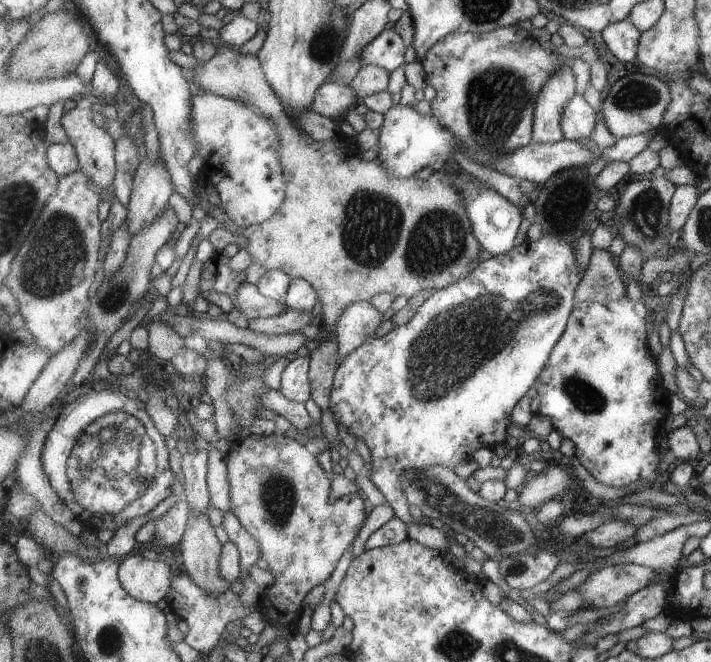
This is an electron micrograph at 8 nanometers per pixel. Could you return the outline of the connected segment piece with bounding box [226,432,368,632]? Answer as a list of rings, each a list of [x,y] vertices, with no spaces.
[[[276,432],[265,436],[251,434],[247,438],[237,442],[237,444],[235,444],[235,446],[230,450],[229,454],[226,455],[226,463],[232,488],[231,511],[239,520],[243,528],[249,532],[257,542],[259,552],[261,552],[261,557],[263,557],[268,563],[267,570],[269,570],[274,576],[273,585],[264,589],[263,597],[259,603],[260,612],[266,616],[267,620],[269,620],[269,624],[273,624],[277,628],[286,628],[293,632],[297,624],[299,624],[299,614],[301,614],[303,600],[307,598],[307,594],[309,594],[315,586],[319,586],[319,584],[323,584],[327,578],[331,578],[331,574],[335,572],[339,560],[343,558],[343,554],[345,554],[345,550],[351,546],[351,542],[353,546],[353,540],[356,540],[361,527],[364,525],[364,522],[368,517],[367,512],[365,512],[365,498],[363,495],[353,495],[347,499],[342,498],[337,500],[331,498],[331,479],[329,479],[328,474],[325,474],[325,470],[321,468],[316,453],[307,448],[304,444],[301,444],[299,440],[294,440],[291,436],[280,435]]]

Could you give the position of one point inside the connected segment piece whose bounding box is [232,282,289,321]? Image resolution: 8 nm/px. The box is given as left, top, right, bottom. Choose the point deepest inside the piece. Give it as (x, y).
(249, 301)

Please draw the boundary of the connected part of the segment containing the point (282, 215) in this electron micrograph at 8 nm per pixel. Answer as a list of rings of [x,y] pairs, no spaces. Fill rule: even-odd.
[[[218,43],[217,52],[211,60],[202,61],[193,70],[185,69],[185,72],[189,82],[199,84],[205,91],[249,103],[274,124],[286,173],[286,202],[271,220],[245,227],[240,233],[246,238],[245,249],[251,256],[251,263],[261,264],[267,271],[281,269],[292,278],[304,278],[318,292],[323,304],[320,319],[327,324],[330,335],[316,349],[309,351],[311,396],[321,408],[320,426],[330,448],[344,454],[339,425],[330,411],[331,391],[340,365],[337,322],[342,312],[357,301],[369,301],[375,295],[385,292],[393,293],[394,296],[405,295],[407,298],[415,296],[421,290],[432,290],[435,293],[467,276],[469,264],[479,256],[482,246],[474,235],[462,193],[454,182],[465,171],[456,162],[449,161],[438,165],[426,180],[421,180],[416,175],[399,178],[391,175],[377,158],[367,162],[360,154],[349,156],[342,148],[337,150],[329,144],[315,142],[287,114],[266,77],[258,53],[243,55],[235,47]]]

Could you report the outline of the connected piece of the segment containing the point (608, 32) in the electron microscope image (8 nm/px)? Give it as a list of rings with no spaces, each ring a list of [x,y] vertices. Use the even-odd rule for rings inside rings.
[[[629,18],[609,24],[601,33],[606,46],[618,60],[624,62],[638,60],[642,32]]]

